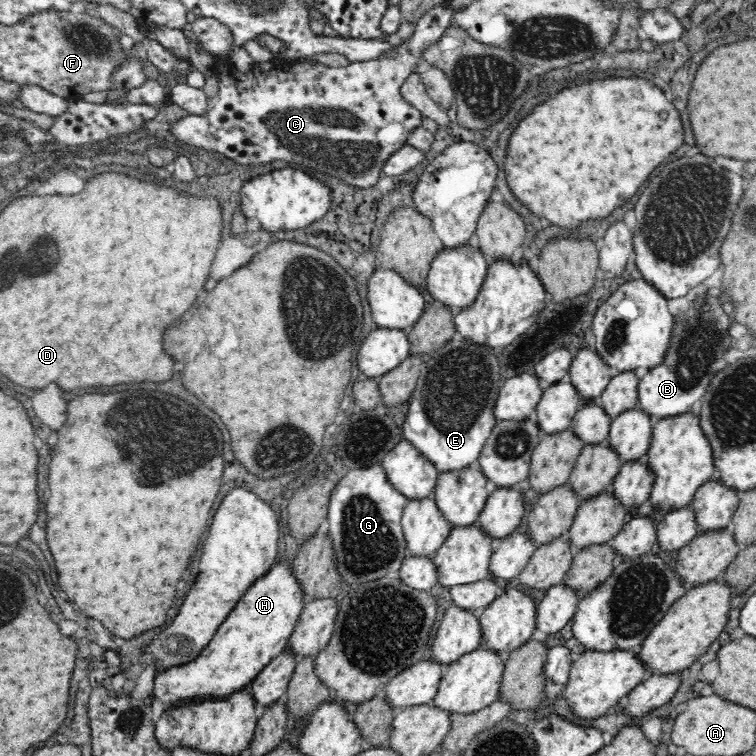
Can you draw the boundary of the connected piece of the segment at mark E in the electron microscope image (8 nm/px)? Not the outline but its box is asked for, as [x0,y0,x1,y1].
[403,331,502,474]

